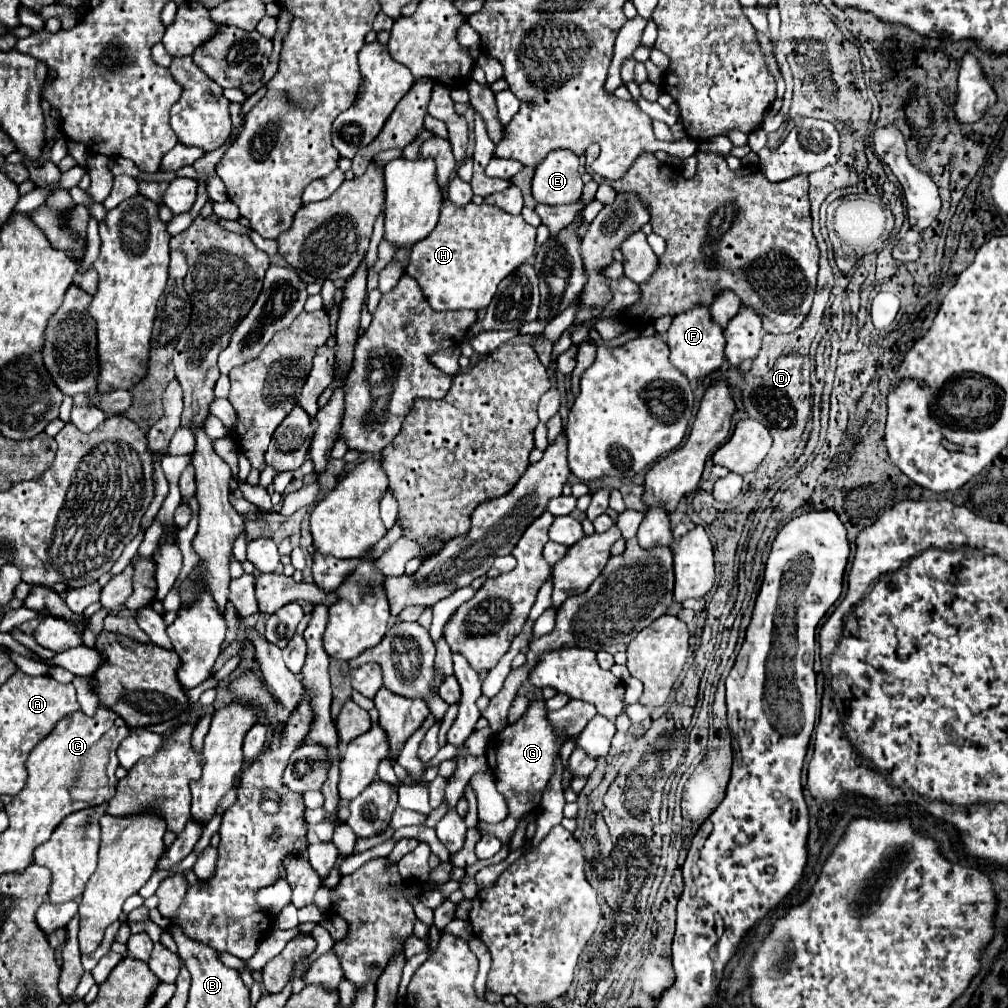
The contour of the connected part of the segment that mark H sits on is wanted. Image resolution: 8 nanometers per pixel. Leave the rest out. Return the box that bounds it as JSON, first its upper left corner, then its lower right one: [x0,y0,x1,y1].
[406,201,536,311]

